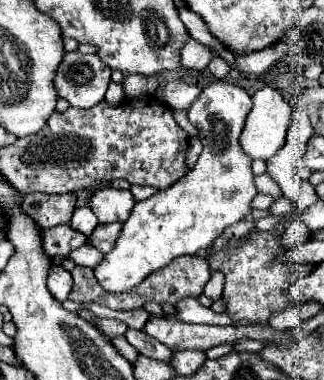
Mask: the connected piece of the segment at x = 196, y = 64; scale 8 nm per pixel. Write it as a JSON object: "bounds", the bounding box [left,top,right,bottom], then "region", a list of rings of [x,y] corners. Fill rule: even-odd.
{"bounds":[182,39,212,69],"region":[[[190,39],[184,47],[182,47],[182,65],[186,69],[206,69],[206,65],[210,63],[212,53],[208,47],[204,47],[202,43]]]}

